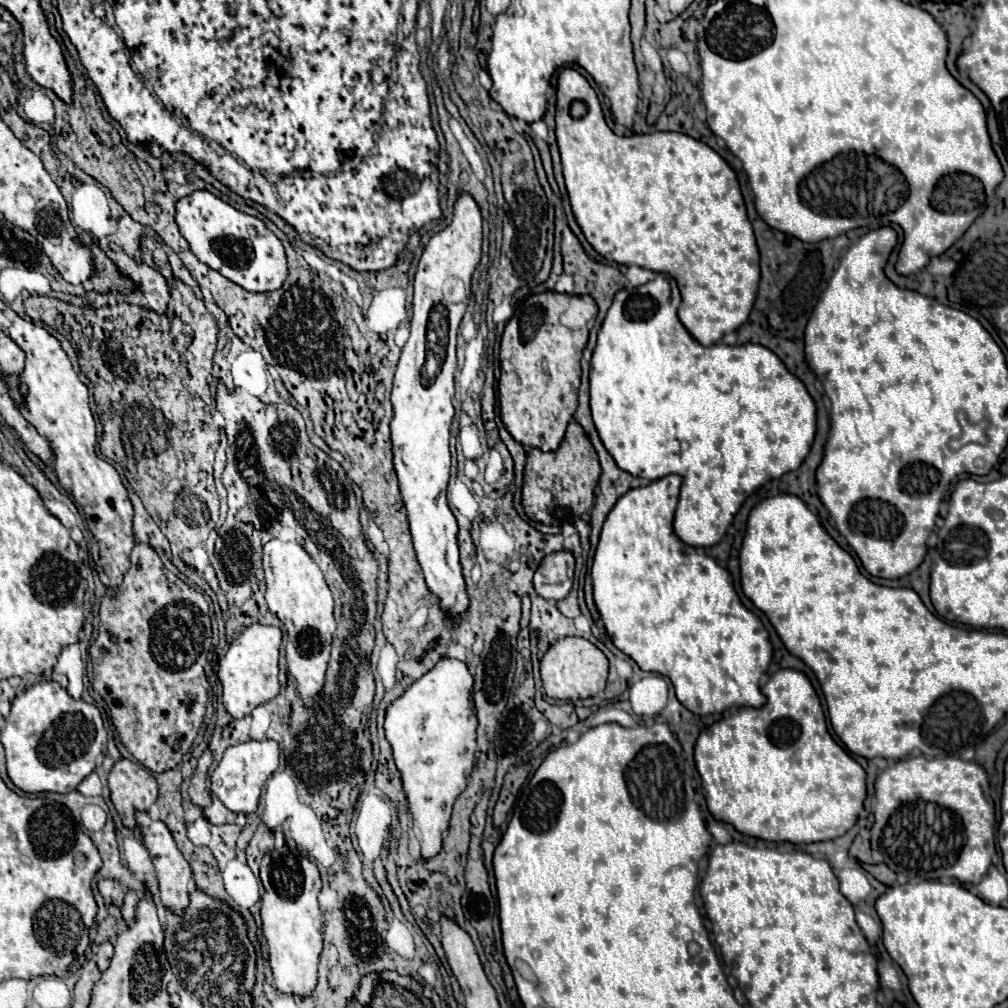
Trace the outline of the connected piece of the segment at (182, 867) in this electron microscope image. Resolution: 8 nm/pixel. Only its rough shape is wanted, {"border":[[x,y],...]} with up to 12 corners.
{"border":[[136,811],[160,899],[174,915],[190,905],[192,869],[168,827]]}

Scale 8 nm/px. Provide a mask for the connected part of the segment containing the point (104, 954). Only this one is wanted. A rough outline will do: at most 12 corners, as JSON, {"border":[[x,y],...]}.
{"border":[[112,943],[98,945],[98,969],[104,971],[112,959]]}

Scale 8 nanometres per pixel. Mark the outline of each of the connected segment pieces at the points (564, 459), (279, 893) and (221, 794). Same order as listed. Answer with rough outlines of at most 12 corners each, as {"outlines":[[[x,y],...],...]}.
{"outlines":[[[572,419],[558,451],[530,449],[522,507],[564,525],[594,503],[598,455]],[[284,845],[262,859],[272,985],[308,997],[324,921],[320,873]],[[276,741],[224,751],[210,783],[232,813],[254,813],[278,769]]]}

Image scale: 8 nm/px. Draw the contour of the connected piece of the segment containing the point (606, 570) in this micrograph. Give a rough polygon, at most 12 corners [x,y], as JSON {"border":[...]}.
{"border":[[624,493],[592,563],[612,643],[696,715],[762,707],[772,645],[672,531]]}

